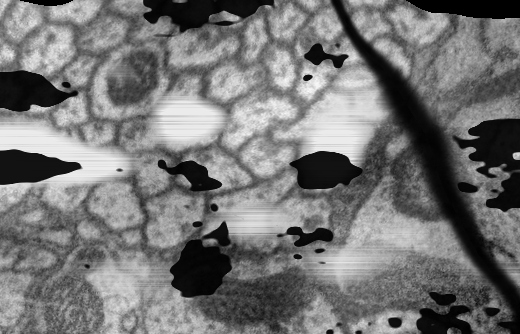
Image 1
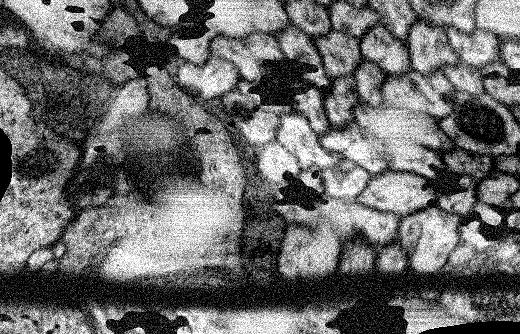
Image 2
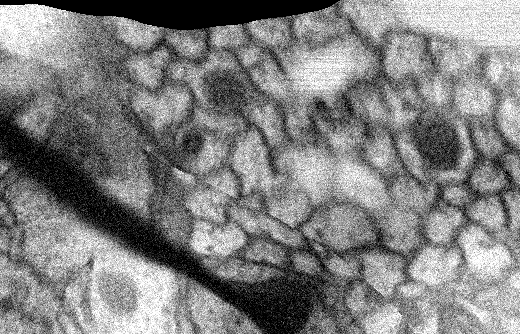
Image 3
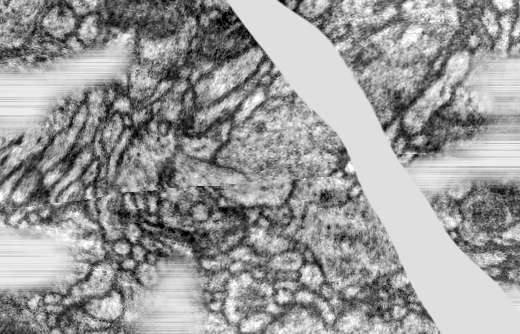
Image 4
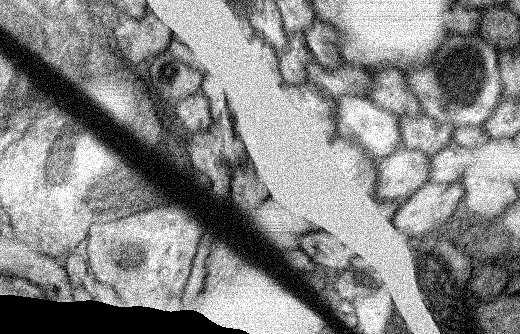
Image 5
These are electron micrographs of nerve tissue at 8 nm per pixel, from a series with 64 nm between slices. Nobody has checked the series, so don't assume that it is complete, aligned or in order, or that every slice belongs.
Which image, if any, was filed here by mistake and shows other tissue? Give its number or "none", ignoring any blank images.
4

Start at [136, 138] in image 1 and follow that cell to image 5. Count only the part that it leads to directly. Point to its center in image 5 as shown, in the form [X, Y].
[419, 135]

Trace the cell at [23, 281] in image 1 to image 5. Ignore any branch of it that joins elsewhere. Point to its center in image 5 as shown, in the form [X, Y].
[511, 325]

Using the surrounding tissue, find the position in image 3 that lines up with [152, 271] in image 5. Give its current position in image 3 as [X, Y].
[141, 317]

